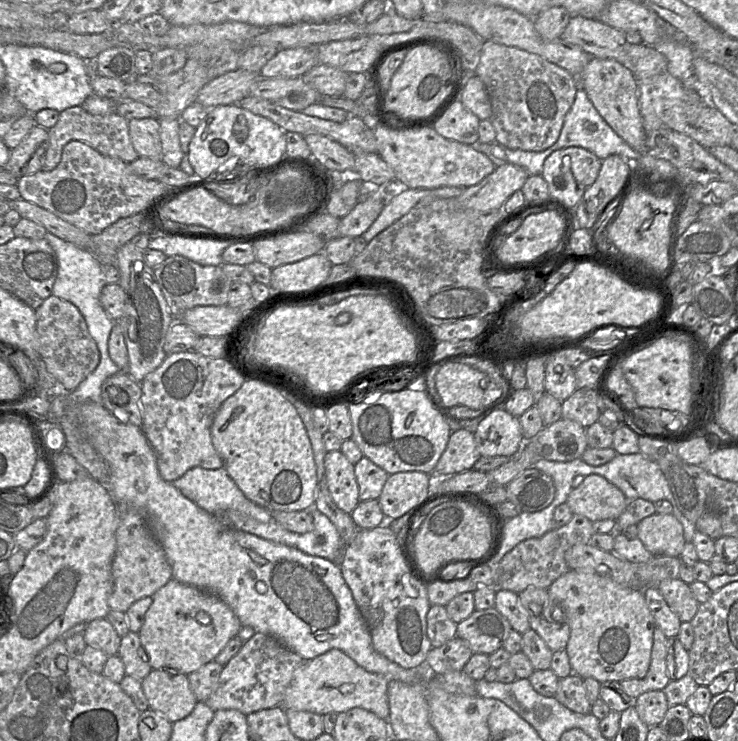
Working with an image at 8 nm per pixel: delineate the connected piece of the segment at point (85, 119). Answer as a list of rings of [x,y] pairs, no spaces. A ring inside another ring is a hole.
[[[81,106],[67,108],[59,113],[56,124],[48,129],[48,136],[48,148],[41,169],[45,172],[53,170],[59,164],[63,148],[70,141],[82,141],[102,155],[118,158],[127,164],[139,157],[130,140],[128,120],[117,113],[93,115]]]

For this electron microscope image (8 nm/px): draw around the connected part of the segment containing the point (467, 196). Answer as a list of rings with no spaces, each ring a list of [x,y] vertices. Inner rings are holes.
[[[506,163],[496,167],[477,185],[465,188],[456,199],[465,209],[495,211],[501,209],[514,192],[522,189],[528,177],[524,168]]]

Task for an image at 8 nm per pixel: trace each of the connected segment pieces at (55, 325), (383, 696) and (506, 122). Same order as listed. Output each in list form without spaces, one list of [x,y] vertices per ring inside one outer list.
[[[51,295],[36,310],[39,354],[47,371],[67,390],[75,390],[99,364],[100,353],[79,309]]]
[[[331,649],[307,661],[294,673],[281,706],[285,710],[308,711],[322,716],[359,707],[388,721],[388,683],[387,677],[368,672],[343,651]]]
[[[493,41],[483,42],[475,75],[482,80],[490,97],[490,121],[495,128],[497,142],[510,149],[544,151],[557,141],[578,90],[578,81],[573,75],[537,54]]]

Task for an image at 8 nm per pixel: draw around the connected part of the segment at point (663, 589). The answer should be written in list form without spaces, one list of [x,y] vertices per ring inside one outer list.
[[[677,577],[662,580],[656,587],[681,622],[690,622],[693,619],[700,603],[688,583]]]

